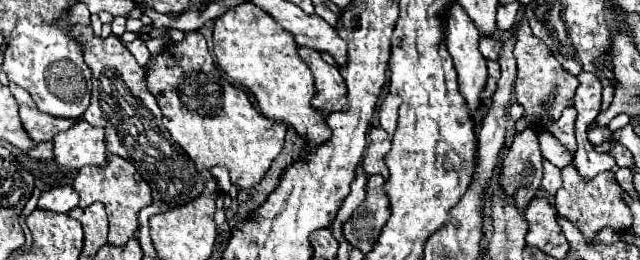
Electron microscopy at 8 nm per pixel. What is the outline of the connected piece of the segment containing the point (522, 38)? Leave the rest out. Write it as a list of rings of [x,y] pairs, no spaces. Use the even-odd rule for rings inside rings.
[[[521,20],[515,34],[515,58],[517,58],[517,80],[515,80],[515,100],[525,108],[521,120],[517,120],[517,134],[525,128],[533,130],[547,130],[547,124],[551,120],[557,120],[561,112],[569,106],[573,106],[571,98],[575,96],[575,90],[579,86],[579,80],[571,74],[567,74],[555,58],[551,58],[551,50],[539,38],[531,34],[531,28],[527,20]]]

